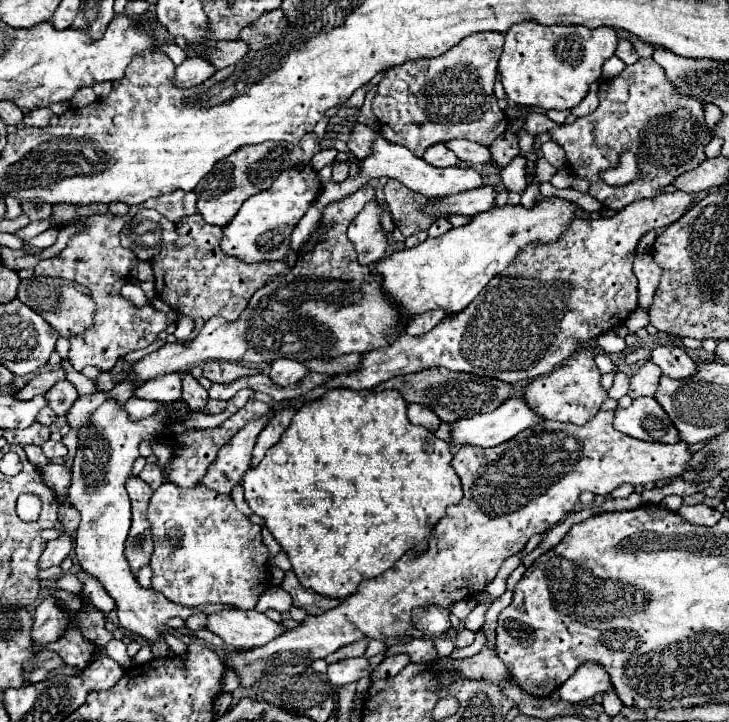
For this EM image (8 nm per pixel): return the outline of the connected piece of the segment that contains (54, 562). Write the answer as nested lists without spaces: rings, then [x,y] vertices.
[[[62,532],[62,536],[58,540],[50,540],[46,550],[42,552],[40,556],[40,562],[38,562],[38,568],[40,570],[46,570],[50,566],[58,566],[72,550],[72,540],[66,532]]]

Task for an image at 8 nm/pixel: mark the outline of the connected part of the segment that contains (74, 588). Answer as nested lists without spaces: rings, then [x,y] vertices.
[[[68,572],[68,574],[64,574],[64,576],[56,582],[56,588],[68,590],[68,592],[72,592],[72,594],[80,594],[80,592],[82,592],[82,580],[76,578],[76,574]]]

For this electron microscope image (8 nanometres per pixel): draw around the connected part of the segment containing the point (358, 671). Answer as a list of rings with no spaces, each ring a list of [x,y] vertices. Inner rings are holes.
[[[366,656],[360,658],[348,658],[342,662],[334,662],[328,666],[328,680],[334,686],[344,686],[350,682],[356,682],[360,678],[368,678],[372,674],[370,662]]]

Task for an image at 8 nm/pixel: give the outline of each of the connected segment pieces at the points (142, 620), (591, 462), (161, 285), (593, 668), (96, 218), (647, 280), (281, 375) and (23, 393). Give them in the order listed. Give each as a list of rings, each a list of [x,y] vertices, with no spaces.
[[[108,398],[90,414],[90,422],[78,430],[78,448],[72,468],[72,486],[68,492],[70,506],[80,512],[80,526],[76,538],[76,558],[82,572],[94,576],[116,602],[120,626],[132,634],[140,634],[148,644],[154,644],[164,630],[164,622],[180,614],[220,612],[228,606],[203,604],[194,608],[168,602],[164,594],[146,590],[138,584],[124,558],[124,542],[130,530],[130,498],[126,494],[126,478],[132,472],[134,460],[140,456],[138,444],[162,434],[168,418],[166,406],[144,420],[128,420],[128,412]]]
[[[598,412],[588,424],[576,426],[570,422],[554,422],[544,420],[532,428],[526,428],[520,432],[520,436],[514,436],[512,440],[492,446],[492,448],[474,448],[474,446],[462,446],[452,458],[452,468],[456,470],[462,488],[466,490],[466,500],[450,506],[446,516],[438,522],[438,526],[432,532],[428,550],[422,556],[404,554],[394,568],[386,570],[384,574],[364,580],[356,594],[342,600],[340,606],[324,612],[322,616],[308,616],[302,620],[300,626],[286,630],[276,640],[268,642],[266,646],[252,648],[248,652],[232,654],[228,660],[228,666],[234,668],[240,676],[242,686],[252,686],[264,672],[286,672],[290,676],[296,676],[304,672],[316,658],[326,658],[328,654],[336,652],[342,646],[348,646],[356,640],[370,638],[370,640],[394,640],[404,634],[412,634],[414,638],[420,638],[420,632],[412,628],[410,614],[416,606],[428,606],[436,604],[442,608],[452,608],[456,602],[472,598],[474,594],[482,592],[494,578],[502,562],[520,552],[526,542],[540,532],[548,532],[552,526],[564,520],[564,516],[572,510],[572,506],[578,502],[580,492],[590,490],[598,496],[608,496],[614,488],[622,484],[654,484],[662,480],[672,480],[688,472],[692,452],[688,450],[686,442],[676,444],[660,444],[660,442],[644,442],[630,438],[612,426],[614,412]]]
[[[192,214],[180,220],[176,224],[176,232],[178,240],[164,246],[150,264],[154,270],[156,292],[160,294],[160,298],[166,304],[176,306],[182,314],[190,318],[208,320],[212,316],[222,316],[226,320],[238,320],[242,310],[248,306],[252,294],[266,282],[270,282],[272,274],[282,274],[284,270],[288,270],[282,262],[244,264],[238,258],[226,256],[220,248],[222,228],[204,224],[204,218],[200,214]]]
[[[586,662],[560,686],[558,696],[568,704],[580,704],[610,688],[612,684],[608,672],[598,664]]]
[[[92,214],[80,218],[82,228],[70,238],[68,246],[54,258],[42,260],[34,272],[36,276],[54,276],[78,282],[90,290],[96,302],[96,316],[92,328],[86,328],[80,336],[70,340],[68,358],[76,370],[84,366],[96,366],[100,370],[112,370],[114,362],[128,352],[150,346],[162,330],[166,330],[176,320],[170,320],[164,312],[156,310],[151,304],[141,308],[120,296],[120,288],[128,278],[132,264],[138,260],[130,250],[120,246],[120,216],[112,214]]]
[[[648,252],[646,254],[636,254],[634,274],[638,278],[638,288],[640,288],[638,304],[644,306],[644,308],[650,308],[654,290],[660,282],[660,276],[662,276],[662,268],[652,260],[652,256]]]
[[[274,360],[270,368],[270,380],[276,386],[290,386],[302,380],[308,374],[308,368],[296,360]]]
[[[56,370],[56,372],[42,372],[36,374],[20,392],[16,392],[16,400],[32,400],[36,394],[44,394],[52,388],[52,384],[56,384],[58,380],[64,380],[64,370]]]

